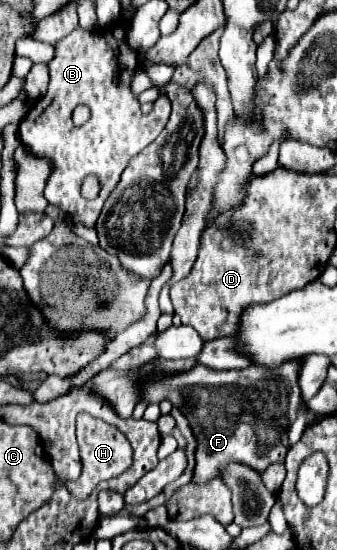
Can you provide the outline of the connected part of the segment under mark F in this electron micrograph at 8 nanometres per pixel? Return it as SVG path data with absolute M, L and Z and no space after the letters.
M299 359L283 363L271 371L259 367L211 371L203 365L165 375L145 375L137 383L137 391L143 403L171 401L187 417L193 435L197 439L195 471L191 483L205 485L221 475L221 467L229 463L243 463L259 473L269 463L283 463L289 451L289 427L297 417L297 405L301 403L301 391L295 383Z

